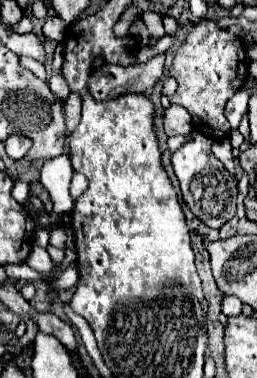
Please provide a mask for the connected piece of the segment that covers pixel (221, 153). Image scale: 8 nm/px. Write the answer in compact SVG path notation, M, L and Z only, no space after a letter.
M218 140L214 142L212 146L212 152L220 158L220 162L226 166L228 172L234 172L234 158L232 158L232 146L230 146L230 140Z

